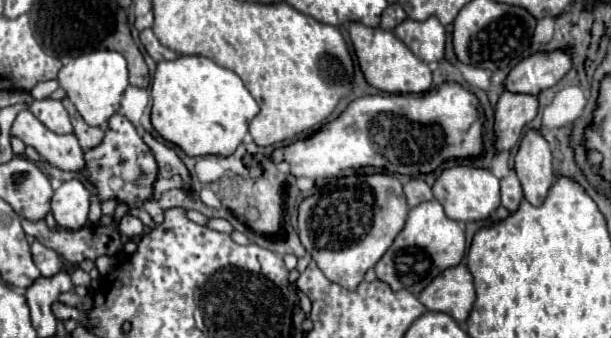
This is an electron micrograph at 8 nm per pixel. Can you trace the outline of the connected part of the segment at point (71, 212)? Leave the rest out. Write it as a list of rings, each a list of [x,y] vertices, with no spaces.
[[[64,181],[52,197],[52,215],[64,229],[80,229],[88,221],[90,191],[78,181]]]

